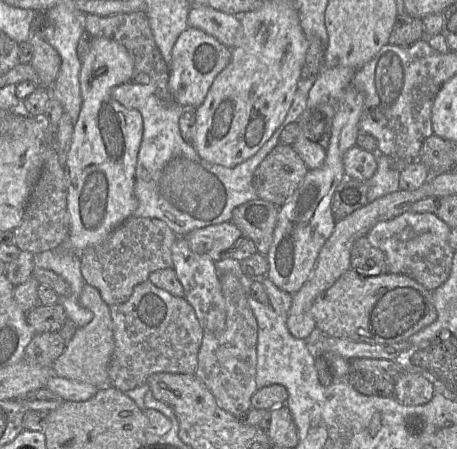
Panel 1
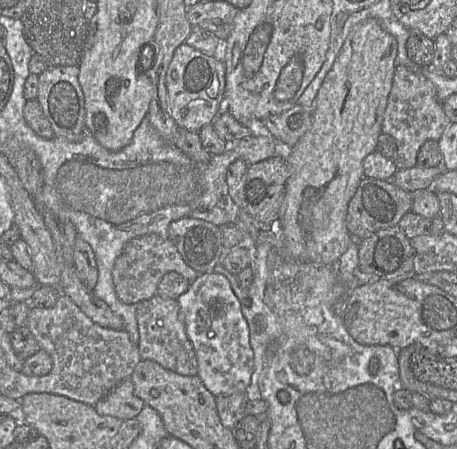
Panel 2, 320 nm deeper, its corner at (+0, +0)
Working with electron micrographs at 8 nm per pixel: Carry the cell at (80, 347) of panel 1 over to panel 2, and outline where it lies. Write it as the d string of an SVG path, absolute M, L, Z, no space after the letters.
M129 377L99 400L94 408L99 415L113 416L124 421L135 418L144 405L144 401L135 396L134 385Z

